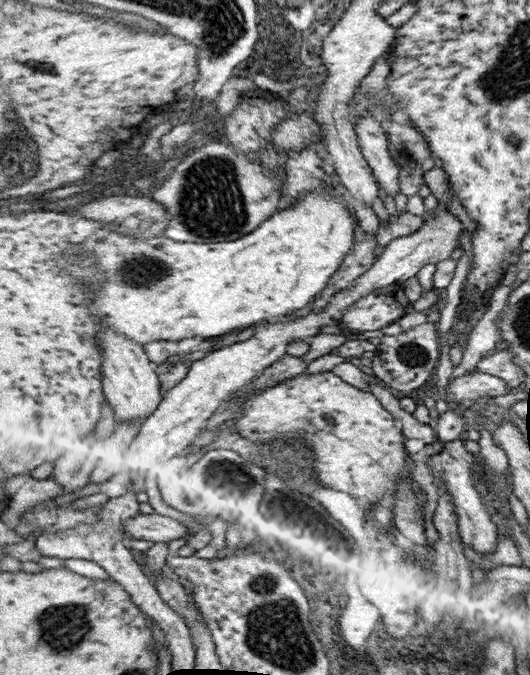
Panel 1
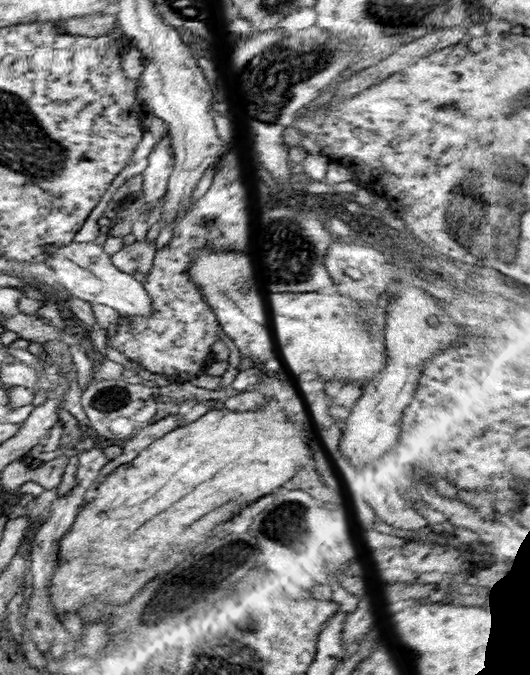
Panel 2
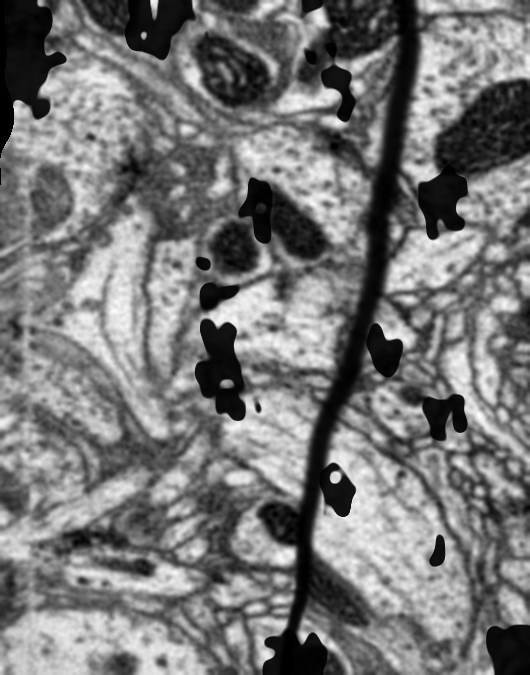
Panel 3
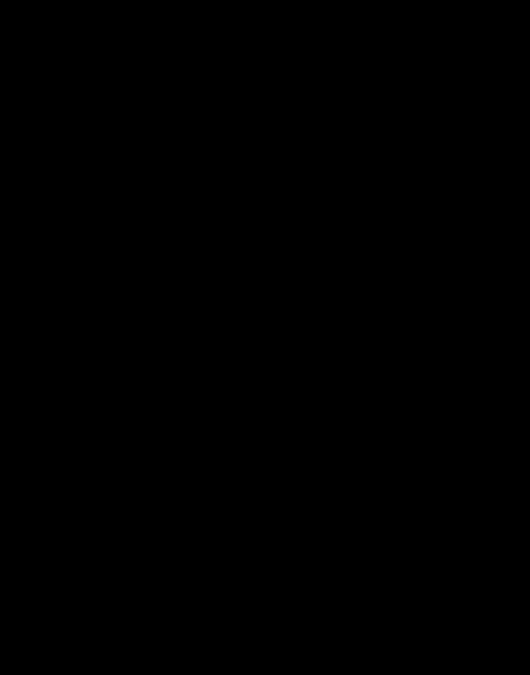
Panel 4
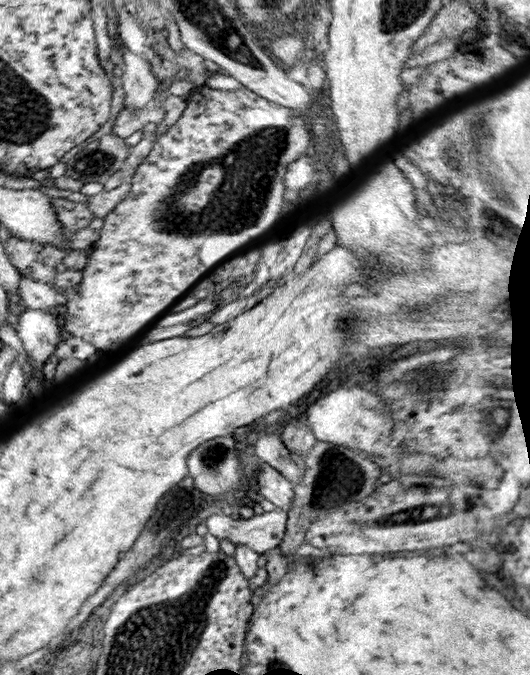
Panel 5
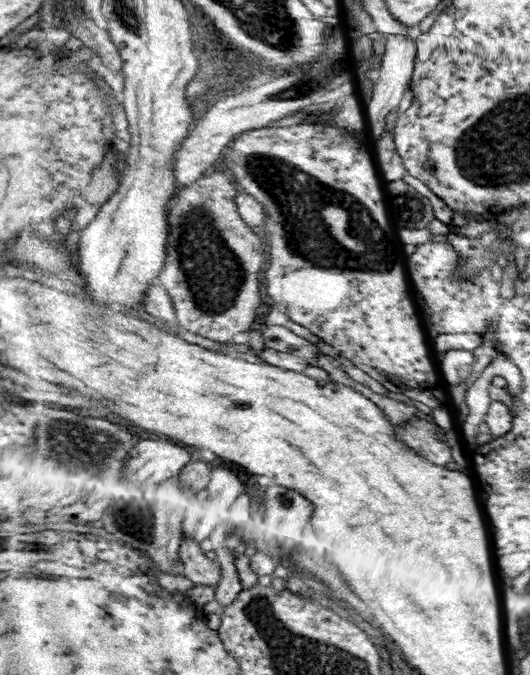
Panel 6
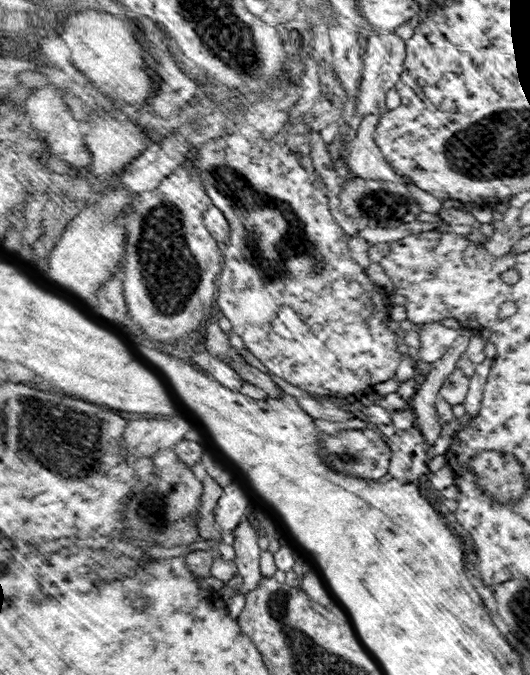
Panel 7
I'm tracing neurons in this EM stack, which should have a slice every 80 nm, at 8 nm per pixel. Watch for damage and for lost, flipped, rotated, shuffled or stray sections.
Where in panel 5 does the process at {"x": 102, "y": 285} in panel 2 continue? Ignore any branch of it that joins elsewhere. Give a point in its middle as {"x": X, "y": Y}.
{"x": 27, "y": 214}

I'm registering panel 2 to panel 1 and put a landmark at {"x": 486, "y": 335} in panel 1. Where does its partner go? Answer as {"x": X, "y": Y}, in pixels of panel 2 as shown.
{"x": 28, "y": 376}

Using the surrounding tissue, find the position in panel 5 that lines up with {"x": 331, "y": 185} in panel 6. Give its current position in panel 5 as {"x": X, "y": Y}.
{"x": 217, "y": 146}

